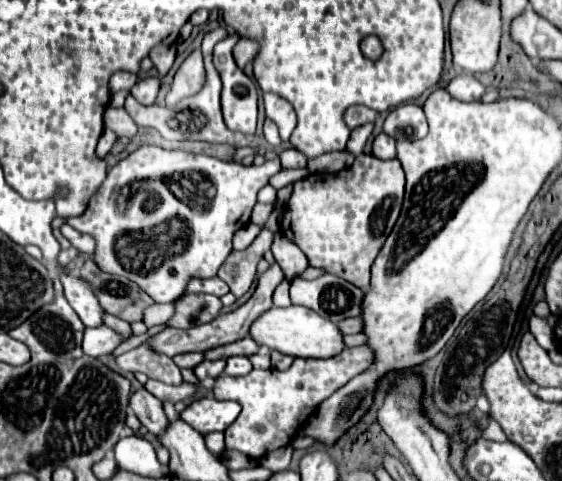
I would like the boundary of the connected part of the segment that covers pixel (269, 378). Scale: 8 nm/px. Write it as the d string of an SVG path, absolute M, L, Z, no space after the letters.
M364 344L356 348L346 348L328 360L296 358L294 364L284 372L276 368L252 370L250 374L240 378L220 374L212 390L216 400L234 400L242 406L242 414L224 432L226 448L240 450L248 458L258 460L272 450L288 446L302 428L302 424L318 408L318 404L328 396L332 396L332 392L342 388L348 380L372 368L374 358L376 354Z

